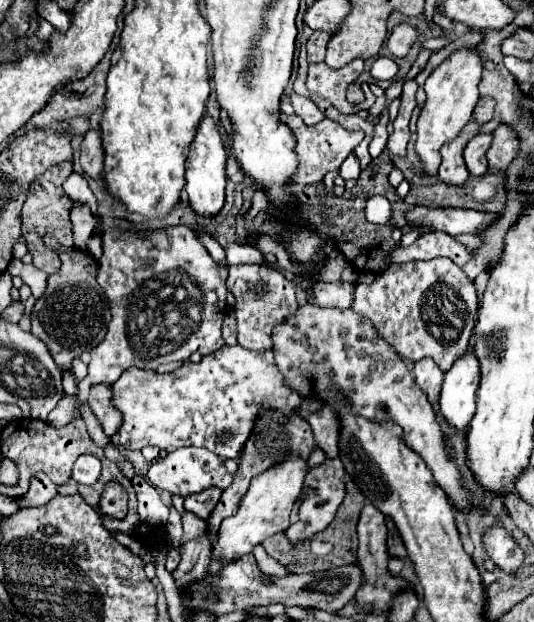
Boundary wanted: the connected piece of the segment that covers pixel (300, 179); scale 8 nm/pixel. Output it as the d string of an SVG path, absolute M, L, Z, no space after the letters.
M280 114L280 120L294 132L296 136L296 156L298 156L298 168L296 174L292 176L294 184L316 184L324 178L326 172L330 170L338 170L340 164L346 160L346 156L362 142L364 132L348 132L344 130L338 122L334 120L322 120L320 124L314 126L306 126L298 116L286 116Z

